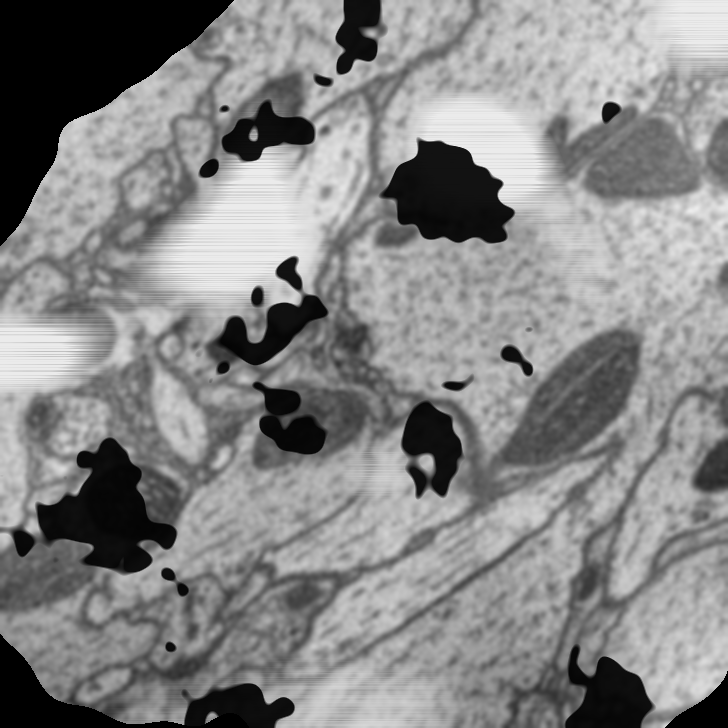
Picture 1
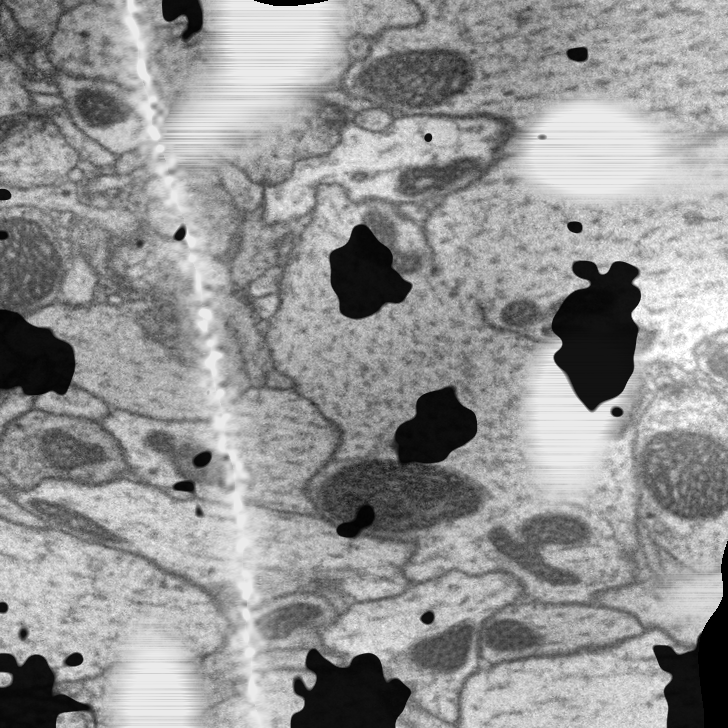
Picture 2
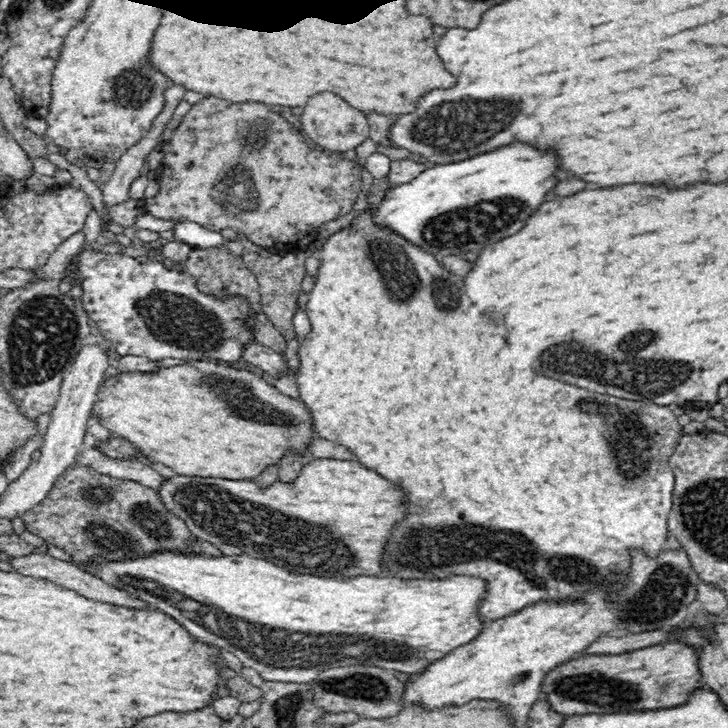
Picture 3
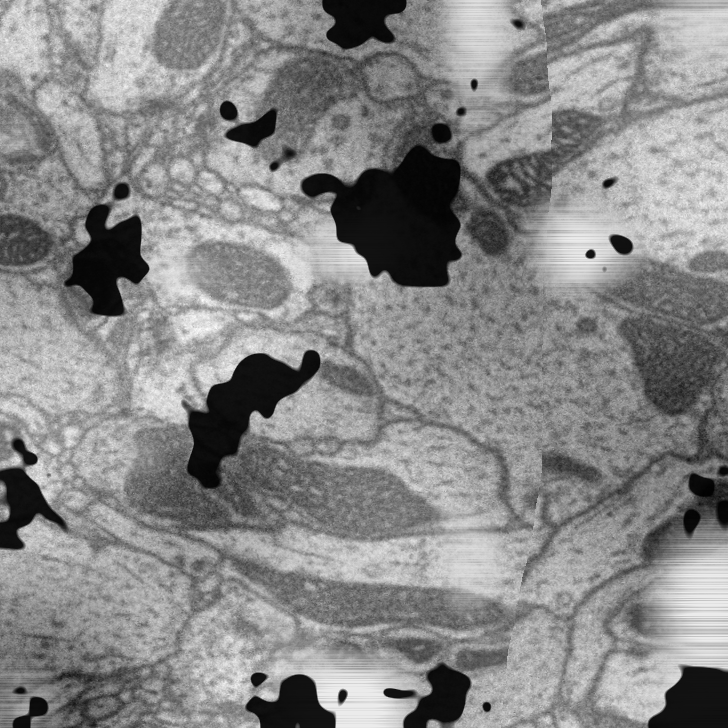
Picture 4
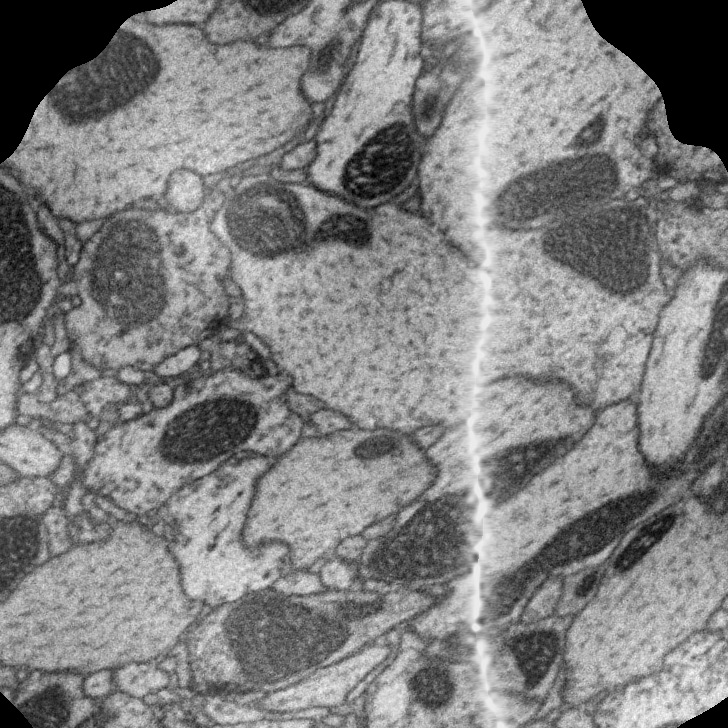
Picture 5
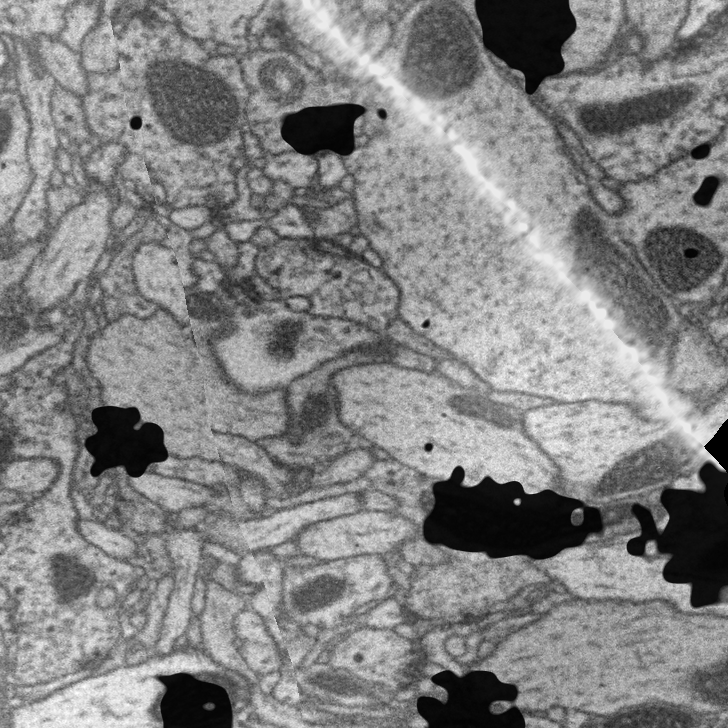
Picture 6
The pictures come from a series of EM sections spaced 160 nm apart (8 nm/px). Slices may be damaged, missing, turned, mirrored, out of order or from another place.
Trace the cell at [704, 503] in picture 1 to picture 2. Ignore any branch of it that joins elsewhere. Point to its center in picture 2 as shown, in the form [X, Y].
[429, 640]

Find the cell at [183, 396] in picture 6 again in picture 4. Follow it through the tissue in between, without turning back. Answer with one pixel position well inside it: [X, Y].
[5, 334]

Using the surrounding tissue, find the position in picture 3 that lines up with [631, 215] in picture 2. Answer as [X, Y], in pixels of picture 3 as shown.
[648, 258]

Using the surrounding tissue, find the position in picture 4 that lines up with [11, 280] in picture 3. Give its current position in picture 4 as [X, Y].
[56, 224]

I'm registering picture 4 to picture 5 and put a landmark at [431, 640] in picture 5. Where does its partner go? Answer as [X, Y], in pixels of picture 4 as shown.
[302, 580]

